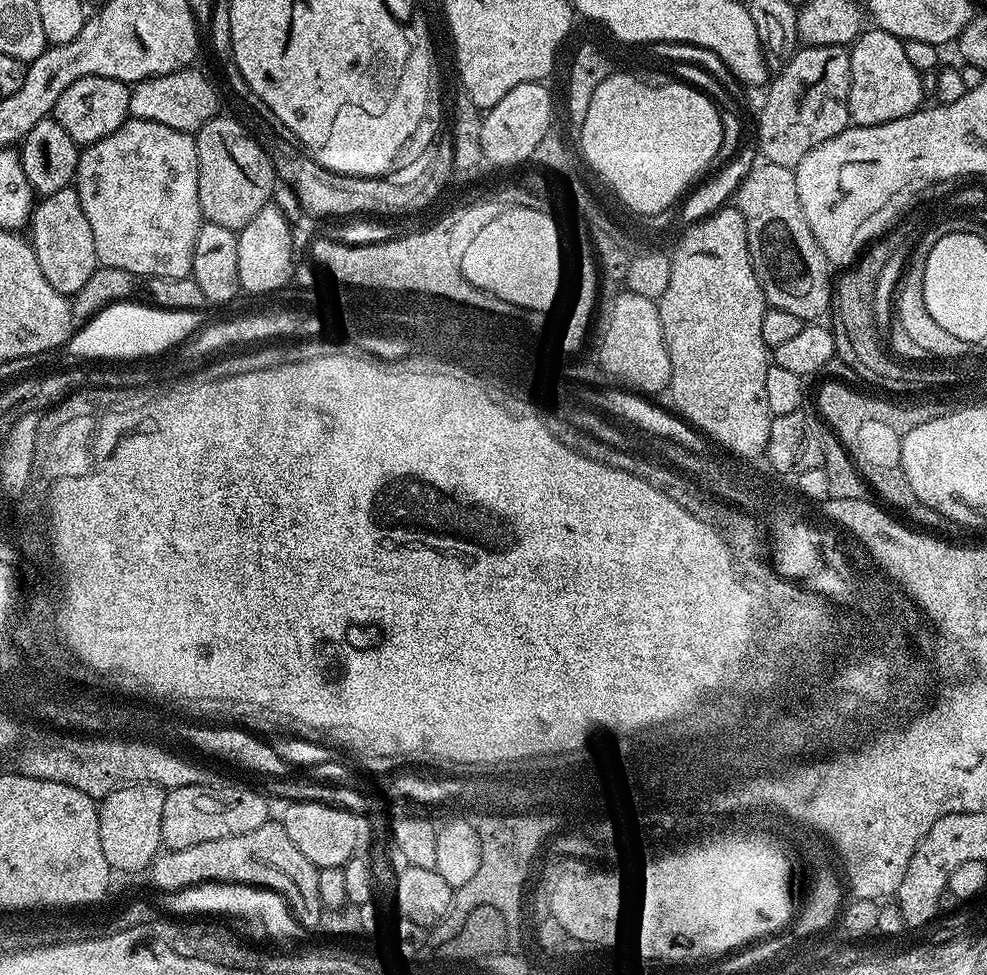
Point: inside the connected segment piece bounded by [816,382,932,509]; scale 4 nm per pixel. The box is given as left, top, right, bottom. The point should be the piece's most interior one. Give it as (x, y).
(872, 430)

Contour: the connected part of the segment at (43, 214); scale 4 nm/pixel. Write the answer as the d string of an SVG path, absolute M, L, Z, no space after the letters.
M69 186L43 197L32 209L31 228L32 252L38 258L38 266L42 268L46 282L50 282L54 290L71 298L86 284L86 278L90 278L90 274L94 274L98 267L90 224L82 214L75 187Z

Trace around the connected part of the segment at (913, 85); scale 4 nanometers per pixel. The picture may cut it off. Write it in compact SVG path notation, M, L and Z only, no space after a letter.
M872 26L861 32L860 37L851 45L849 51L850 76L852 81L849 86L849 114L851 123L857 128L869 128L886 122L894 122L898 118L906 118L910 113L921 107L920 99L925 99L921 72L914 70L910 58L906 58L904 41L898 39L894 34L886 30Z

